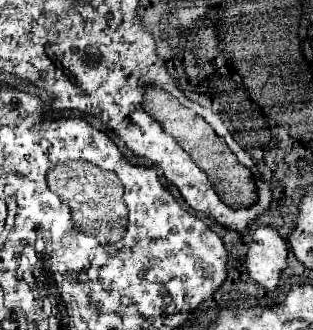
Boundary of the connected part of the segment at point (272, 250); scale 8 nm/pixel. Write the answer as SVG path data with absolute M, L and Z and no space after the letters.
M258 227L252 235L248 249L248 271L254 281L258 281L268 291L276 291L280 275L286 269L288 245L270 227Z

